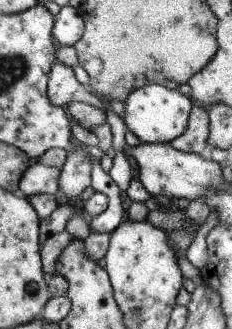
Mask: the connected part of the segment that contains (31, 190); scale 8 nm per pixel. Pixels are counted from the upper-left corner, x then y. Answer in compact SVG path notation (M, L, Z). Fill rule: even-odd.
M41 161L27 167L21 179L22 196L35 197L35 195L55 195L57 193L61 168L43 165Z

